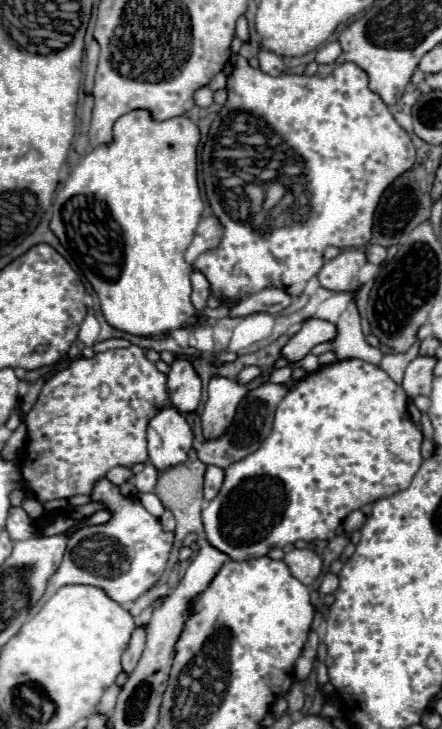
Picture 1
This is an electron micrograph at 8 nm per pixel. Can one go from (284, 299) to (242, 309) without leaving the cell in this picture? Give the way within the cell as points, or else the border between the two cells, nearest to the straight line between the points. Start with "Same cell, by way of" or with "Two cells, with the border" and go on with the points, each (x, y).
Same cell, by way of (265, 298)

